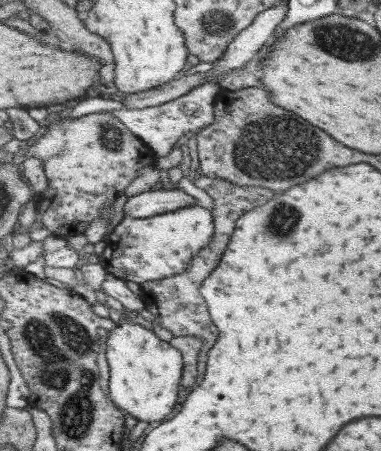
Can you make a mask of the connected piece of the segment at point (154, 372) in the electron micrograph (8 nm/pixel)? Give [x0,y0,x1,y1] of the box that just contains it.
[106,317,185,422]

